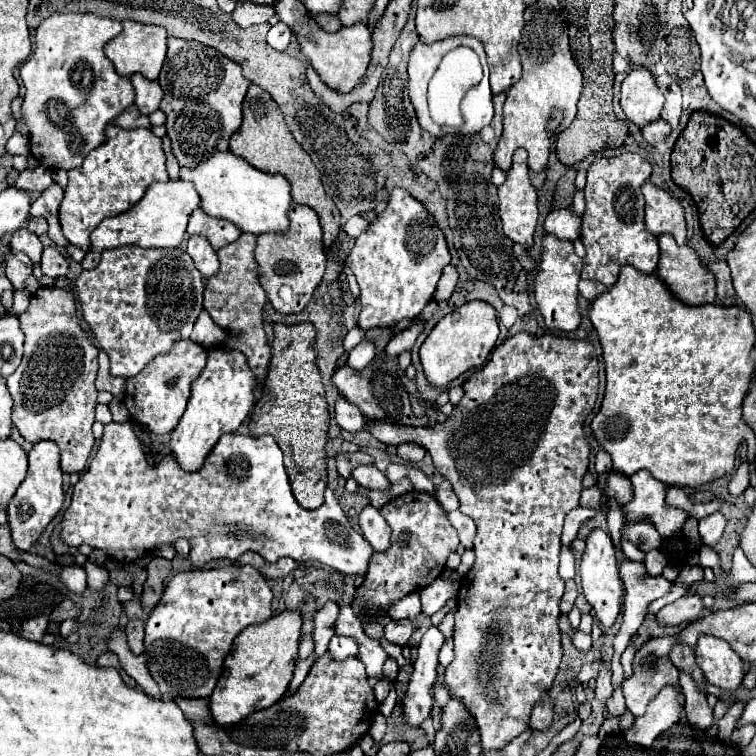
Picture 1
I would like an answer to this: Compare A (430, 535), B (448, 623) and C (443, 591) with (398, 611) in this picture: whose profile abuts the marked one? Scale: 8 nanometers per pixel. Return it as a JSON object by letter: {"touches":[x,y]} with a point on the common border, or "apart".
{"A":{"touches":[400,599]},"B":"apart","C":{"touches":[420,602]}}

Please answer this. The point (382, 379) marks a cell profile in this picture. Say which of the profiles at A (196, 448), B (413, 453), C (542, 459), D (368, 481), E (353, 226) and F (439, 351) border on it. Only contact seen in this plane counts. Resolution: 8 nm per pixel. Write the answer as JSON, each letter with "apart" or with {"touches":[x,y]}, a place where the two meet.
{"A":"apart","B":"apart","C":{"touches":[395,422]},"D":"apart","E":"apart","F":"apart"}

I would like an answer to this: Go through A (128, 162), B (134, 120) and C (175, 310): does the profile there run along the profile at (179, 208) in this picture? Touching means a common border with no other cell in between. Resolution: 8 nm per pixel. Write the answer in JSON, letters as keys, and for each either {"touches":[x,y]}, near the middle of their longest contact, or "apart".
{"A":{"touches":[121,212]},"B":"apart","C":{"touches":[128,245]}}

